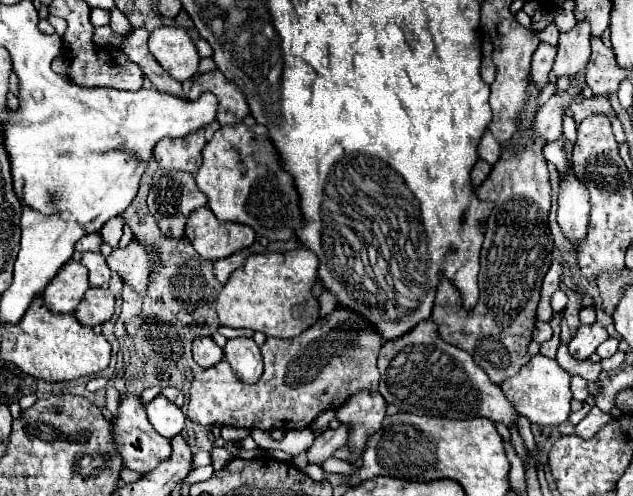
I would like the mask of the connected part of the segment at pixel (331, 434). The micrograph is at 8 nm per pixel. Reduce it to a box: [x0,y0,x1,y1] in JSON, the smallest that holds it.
[307,423,351,463]

